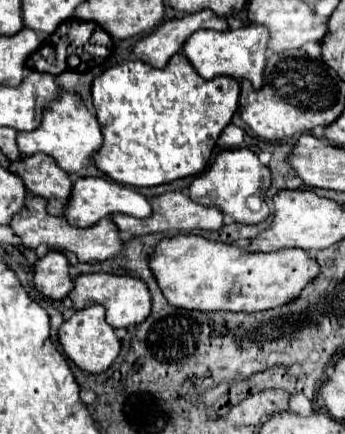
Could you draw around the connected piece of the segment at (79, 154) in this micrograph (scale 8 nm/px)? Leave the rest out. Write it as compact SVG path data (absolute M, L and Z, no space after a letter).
M62 90L62 96L50 102L46 106L46 114L42 114L42 126L30 134L18 134L18 150L22 150L24 156L42 152L52 156L58 166L66 172L78 172L82 168L92 166L92 154L102 146L102 132L100 124L94 112L86 108L82 98L76 92Z

